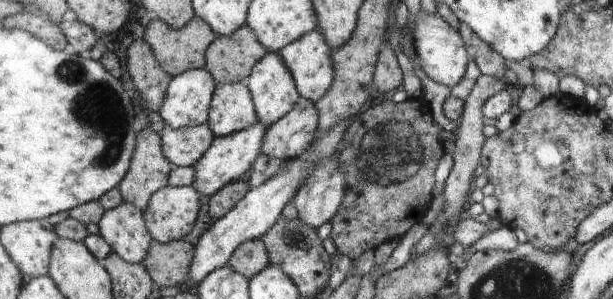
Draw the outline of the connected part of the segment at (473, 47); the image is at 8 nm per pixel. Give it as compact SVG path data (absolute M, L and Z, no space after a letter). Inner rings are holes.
M460 22L458 30L468 55L474 59L480 73L496 79L503 78L507 70L505 59L485 41L482 41L466 23Z

